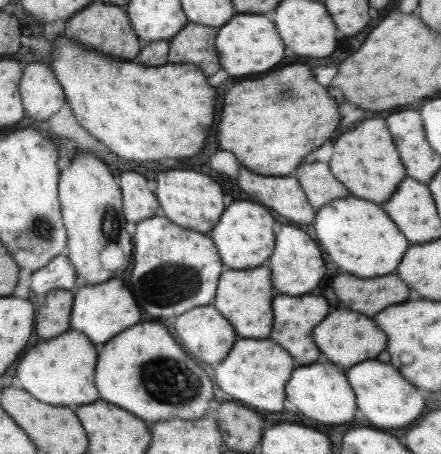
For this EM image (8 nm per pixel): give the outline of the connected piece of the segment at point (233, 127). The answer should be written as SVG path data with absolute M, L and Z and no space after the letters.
M290 64L258 80L234 84L222 100L216 142L236 154L238 162L262 176L286 176L302 158L324 144L338 126L338 104L316 84L306 64Z

